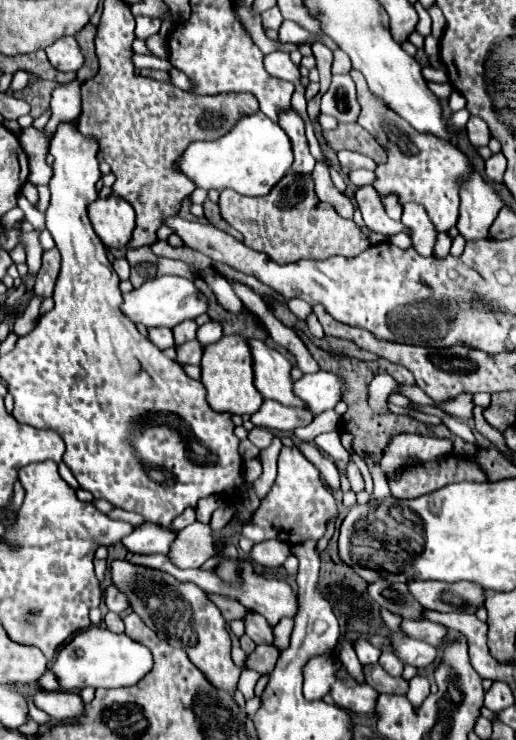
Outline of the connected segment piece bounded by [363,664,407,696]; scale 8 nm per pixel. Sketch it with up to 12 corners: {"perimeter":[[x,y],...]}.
{"perimeter":[[379,664],[363,668],[379,694],[407,694],[407,680],[389,676]]}

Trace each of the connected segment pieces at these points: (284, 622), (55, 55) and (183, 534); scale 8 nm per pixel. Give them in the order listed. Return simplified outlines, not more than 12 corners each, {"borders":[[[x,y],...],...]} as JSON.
{"borders":[[[282,618],[273,628],[274,646],[288,648],[294,627],[291,618]],[[65,36],[45,52],[61,72],[77,72],[83,54],[73,36]],[[193,522],[171,544],[177,568],[199,568],[213,556],[209,524]]]}

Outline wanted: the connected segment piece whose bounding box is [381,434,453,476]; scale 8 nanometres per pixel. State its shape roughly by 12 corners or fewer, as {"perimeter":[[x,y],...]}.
{"perimeter":[[393,434],[381,454],[387,476],[409,456],[429,460],[451,454],[449,438]]}

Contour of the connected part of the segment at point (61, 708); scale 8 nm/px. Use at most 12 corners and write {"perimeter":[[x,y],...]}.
{"perimeter":[[37,692],[33,702],[57,722],[79,720],[75,692]]}

